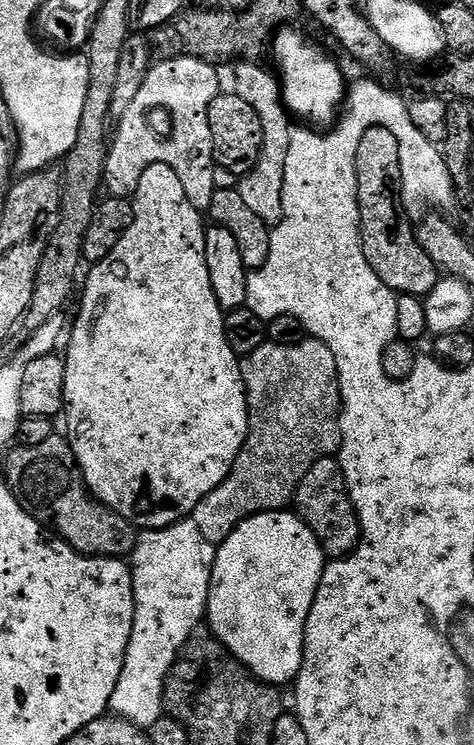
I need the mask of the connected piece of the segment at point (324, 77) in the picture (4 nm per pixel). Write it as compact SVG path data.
M285 26L274 37L274 52L276 48L276 60L280 63L278 76L282 81L284 107L297 121L311 122L316 126L331 125L346 100L344 76L340 73L339 66L330 57L324 56L318 45L304 40L303 34L294 29L295 27Z

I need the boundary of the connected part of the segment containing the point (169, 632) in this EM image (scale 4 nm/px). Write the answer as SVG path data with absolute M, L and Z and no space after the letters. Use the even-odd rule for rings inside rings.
M191 518L180 520L169 527L143 529L137 535L136 547L130 553L132 589L136 603L134 626L130 634L122 674L118 678L118 686L114 686L110 708L115 715L142 729L148 729L154 722L158 722L160 716L165 715L164 683L167 682L176 659L178 664L186 645L193 639L192 631L199 624L205 623L216 550L217 545L203 537L201 530Z

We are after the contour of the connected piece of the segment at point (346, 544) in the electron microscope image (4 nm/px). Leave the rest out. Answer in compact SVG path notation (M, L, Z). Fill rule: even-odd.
M326 456L312 463L309 472L297 487L294 508L300 519L306 522L306 526L314 530L314 538L318 538L325 557L343 558L352 555L360 542L360 523L340 469L339 459Z

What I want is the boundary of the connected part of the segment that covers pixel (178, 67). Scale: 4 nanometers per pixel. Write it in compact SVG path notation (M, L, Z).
M174 58L173 60L160 60L153 63L152 69L146 74L146 82L142 82L142 90L138 90L138 95L134 98L134 102L130 102L130 110L126 110L126 114L122 114L118 118L117 126L114 128L114 135L110 140L108 156L104 159L104 183L107 195L112 198L132 198L136 195L136 187L142 178L142 170L146 170L146 166L154 166L155 164L165 164L170 166L182 178L182 186L186 190L186 198L190 198L190 202L200 213L207 213L210 202L214 198L216 188L214 186L213 173L216 168L216 159L212 157L212 139L210 138L210 102L214 102L214 98L221 95L220 83L218 82L218 74L213 65L202 62L198 58Z

